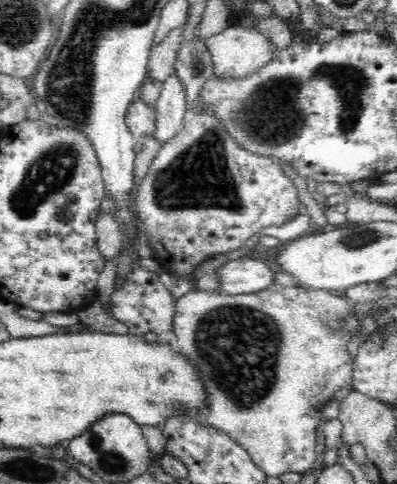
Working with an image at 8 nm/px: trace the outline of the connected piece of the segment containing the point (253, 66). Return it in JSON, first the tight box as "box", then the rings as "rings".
{"box":[204,16,279,80],"rings":[[[234,16],[230,17],[228,24],[226,30],[204,40],[206,48],[210,51],[213,71],[217,78],[222,80],[226,80],[226,78],[244,78],[248,74],[258,73],[268,64],[271,64],[275,57],[279,56],[279,50],[274,47],[270,38],[262,32],[250,28],[250,26],[241,26]]]}

